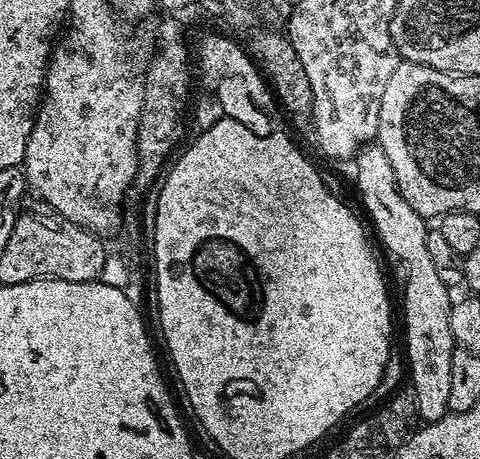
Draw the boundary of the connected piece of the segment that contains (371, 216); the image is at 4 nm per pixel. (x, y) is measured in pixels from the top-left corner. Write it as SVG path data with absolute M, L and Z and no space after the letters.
M369 144L354 159L356 165L356 188L361 203L362 210L367 221L378 225L379 229L375 237L380 239L382 245L404 265L404 338L408 341L408 354L406 353L406 370L410 375L410 389L416 401L417 415L425 423L437 422L443 414L449 413L450 404L450 356L453 350L457 349L456 341L452 339L450 332L450 308L454 301L450 293L450 287L442 284L442 279L438 277L438 271L434 269L434 264L430 261L430 251L426 248L428 239L429 223L402 196L398 188L398 180L394 180L394 168L390 168L390 160L386 160L386 152L382 152L379 144Z

